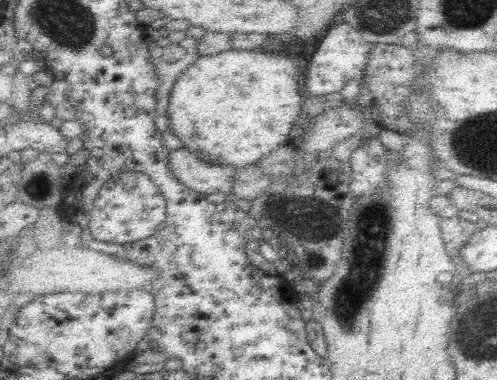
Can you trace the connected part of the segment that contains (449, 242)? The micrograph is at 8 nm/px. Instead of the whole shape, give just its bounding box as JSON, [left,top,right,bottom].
[440,215,477,258]

